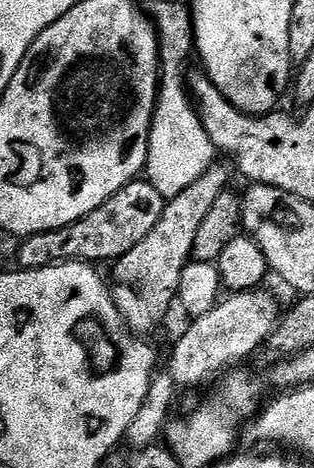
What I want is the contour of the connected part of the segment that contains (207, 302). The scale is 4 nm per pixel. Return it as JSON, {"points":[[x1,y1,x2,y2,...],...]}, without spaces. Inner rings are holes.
{"points":[[242,235,231,239,231,244,223,251,221,258,215,262,215,267,207,263,193,261,184,269,183,275,180,277,178,302,185,307,190,318,198,318,209,313,220,300,221,281,219,273,215,269,221,272,221,281,229,288,230,294,251,293,260,290,264,286,261,284,264,283,265,276,270,276,271,273,263,251,253,242,252,237]]}

